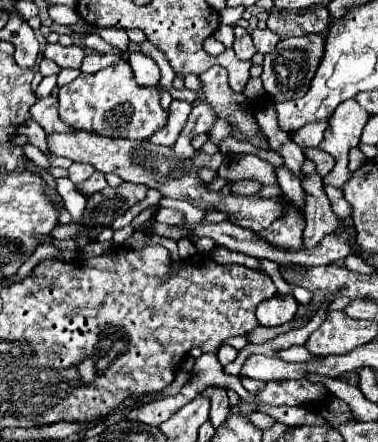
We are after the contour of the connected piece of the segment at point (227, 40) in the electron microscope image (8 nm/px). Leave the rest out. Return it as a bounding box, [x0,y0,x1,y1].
[213,24,235,48]

